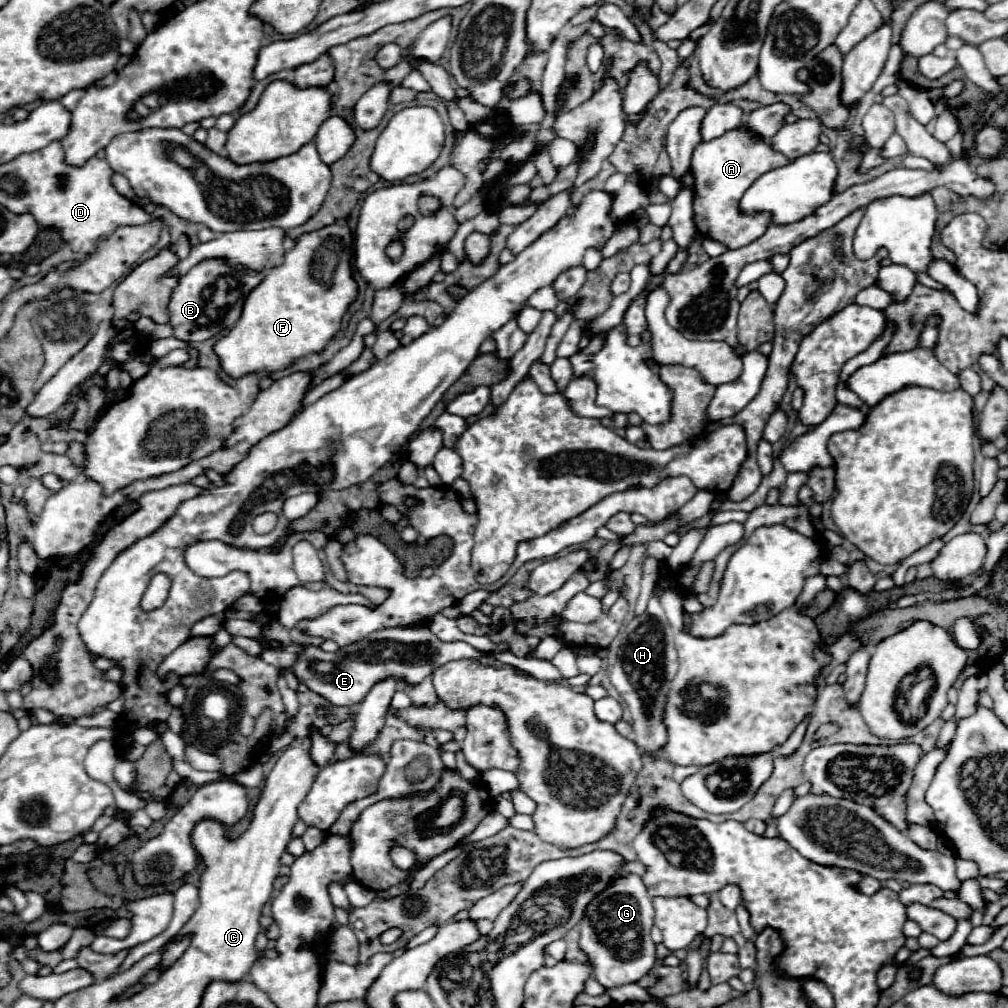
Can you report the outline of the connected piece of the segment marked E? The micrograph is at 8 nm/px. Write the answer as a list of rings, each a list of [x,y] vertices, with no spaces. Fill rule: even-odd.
[[[408,625],[408,627],[380,629],[358,643],[340,647],[336,653],[324,653],[316,645],[308,645],[290,669],[300,683],[304,683],[310,691],[318,693],[320,697],[324,697],[332,707],[358,707],[362,699],[368,695],[370,687],[374,687],[374,683],[380,683],[382,679],[388,679],[390,675],[408,685],[418,685],[448,661],[464,657],[480,657],[480,655],[488,655],[488,651],[478,651],[464,641],[442,641],[426,625],[424,627]],[[310,661],[314,661],[313,675],[303,678],[302,663]]]

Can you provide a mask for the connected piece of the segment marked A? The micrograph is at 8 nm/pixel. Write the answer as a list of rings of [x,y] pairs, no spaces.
[[[736,127],[718,139],[698,143],[694,147],[690,165],[690,173],[694,177],[694,223],[698,233],[724,243],[728,249],[740,249],[762,237],[764,231],[772,225],[770,215],[742,215],[738,203],[744,191],[758,177],[772,169],[784,167],[790,161],[792,159],[786,159],[786,155],[780,151],[774,151],[766,139],[746,131],[744,127]]]

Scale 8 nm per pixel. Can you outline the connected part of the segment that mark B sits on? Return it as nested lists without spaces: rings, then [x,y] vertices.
[[[220,259],[202,261],[194,269],[190,269],[184,277],[178,279],[174,291],[170,293],[168,303],[168,315],[170,325],[174,329],[174,337],[186,343],[200,343],[206,339],[212,339],[226,329],[232,329],[234,323],[242,315],[244,307],[244,295],[248,297],[250,291],[262,281],[264,275],[246,275]]]

